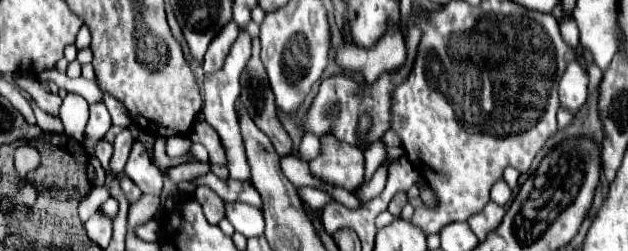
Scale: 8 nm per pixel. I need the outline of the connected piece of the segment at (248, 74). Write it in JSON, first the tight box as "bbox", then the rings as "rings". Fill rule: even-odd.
{"bbox":[240,39,292,155],"rings":[[[252,39],[252,57],[250,57],[246,69],[242,71],[240,85],[242,85],[240,99],[246,105],[246,109],[250,111],[250,117],[254,119],[256,127],[270,137],[278,155],[290,155],[292,153],[292,141],[278,121],[278,115],[276,115],[278,109],[276,109],[274,93],[272,93],[272,87],[268,83],[266,69],[260,61],[258,39]]]}

